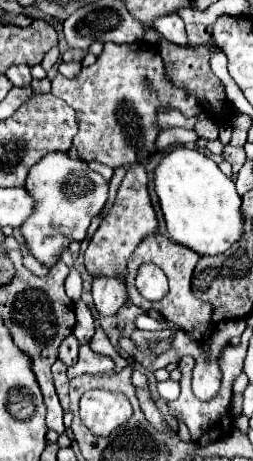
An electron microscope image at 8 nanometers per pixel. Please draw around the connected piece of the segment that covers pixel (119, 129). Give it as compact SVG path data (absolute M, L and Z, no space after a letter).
M106 42L98 60L82 68L76 78L68 80L56 74L52 80L52 94L74 106L78 114L80 128L74 138L78 156L84 162L102 162L110 168L148 160L152 154L162 152L156 146L156 136L160 132L156 122L158 110L174 108L186 118L198 116L202 110L192 94L170 82L156 46L148 42Z

